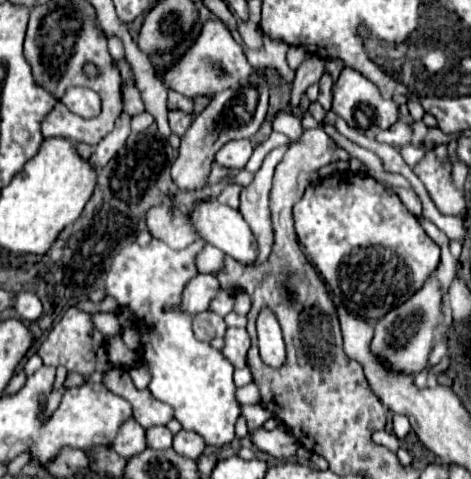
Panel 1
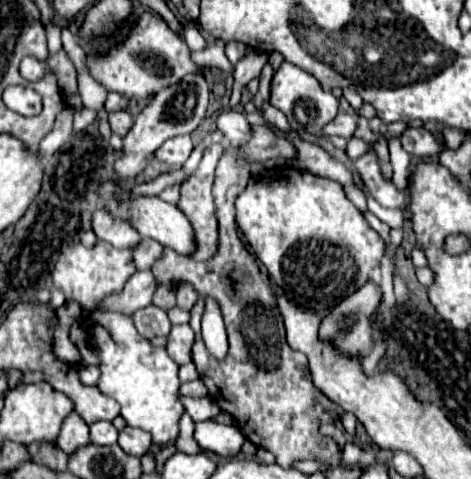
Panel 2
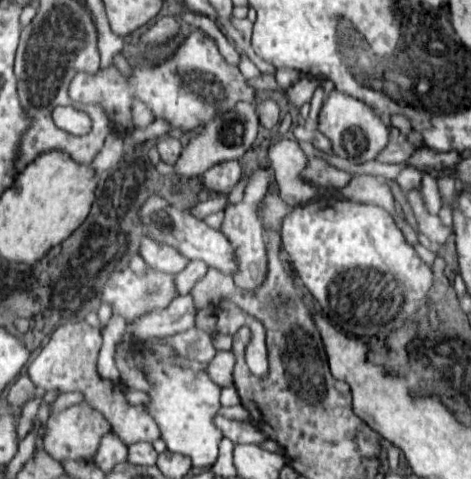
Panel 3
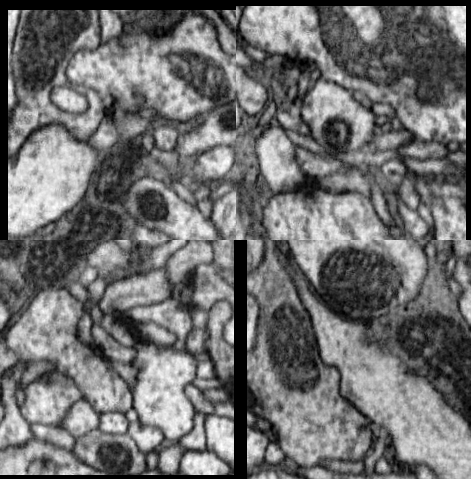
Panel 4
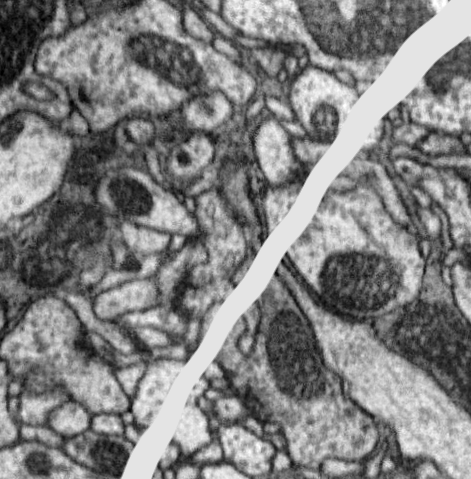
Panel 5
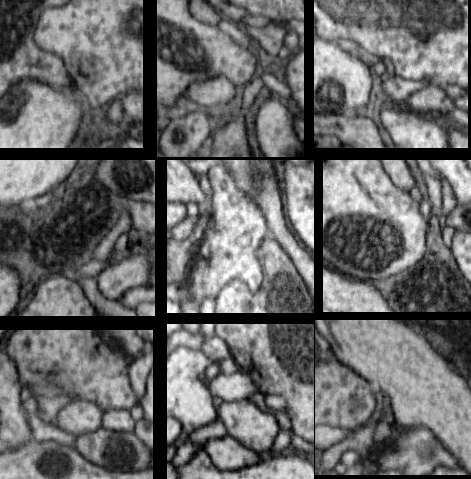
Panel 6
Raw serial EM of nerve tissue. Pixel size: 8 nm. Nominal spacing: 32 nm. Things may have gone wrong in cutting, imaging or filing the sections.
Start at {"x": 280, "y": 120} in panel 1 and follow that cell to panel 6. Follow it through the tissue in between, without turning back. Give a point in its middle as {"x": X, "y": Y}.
{"x": 275, "y": 133}

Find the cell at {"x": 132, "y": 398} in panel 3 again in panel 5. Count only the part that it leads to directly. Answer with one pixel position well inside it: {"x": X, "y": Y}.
{"x": 129, "y": 377}

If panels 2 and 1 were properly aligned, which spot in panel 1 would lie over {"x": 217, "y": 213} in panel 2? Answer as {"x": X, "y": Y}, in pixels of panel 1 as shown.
{"x": 274, "y": 218}

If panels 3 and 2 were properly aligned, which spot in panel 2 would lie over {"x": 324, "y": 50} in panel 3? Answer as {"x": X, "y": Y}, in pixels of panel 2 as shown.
{"x": 272, "y": 23}

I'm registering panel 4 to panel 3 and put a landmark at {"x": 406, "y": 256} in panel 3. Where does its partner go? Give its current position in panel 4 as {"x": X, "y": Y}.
{"x": 401, "y": 241}

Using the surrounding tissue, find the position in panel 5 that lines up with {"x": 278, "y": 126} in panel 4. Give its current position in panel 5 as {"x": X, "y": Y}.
{"x": 268, "y": 114}

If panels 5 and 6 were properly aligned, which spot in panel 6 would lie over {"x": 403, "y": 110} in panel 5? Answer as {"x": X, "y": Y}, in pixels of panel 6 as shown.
{"x": 388, "y": 65}

